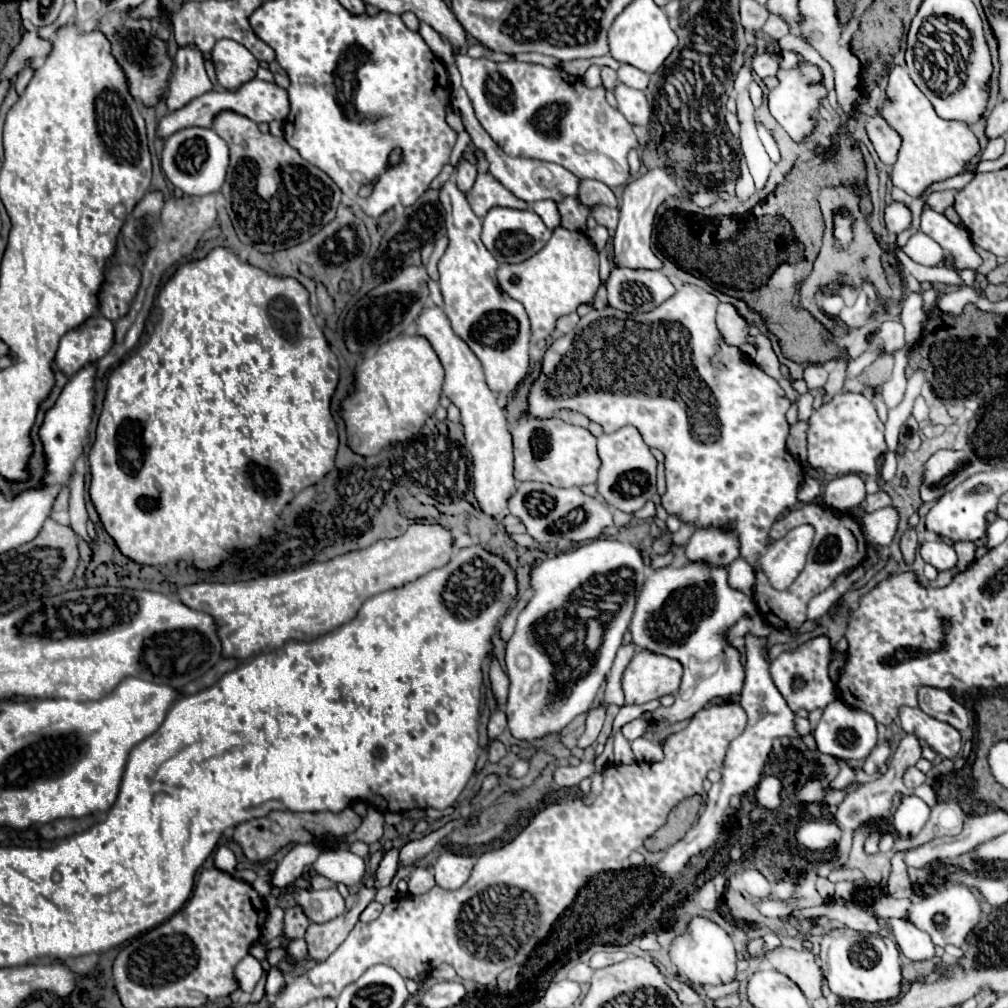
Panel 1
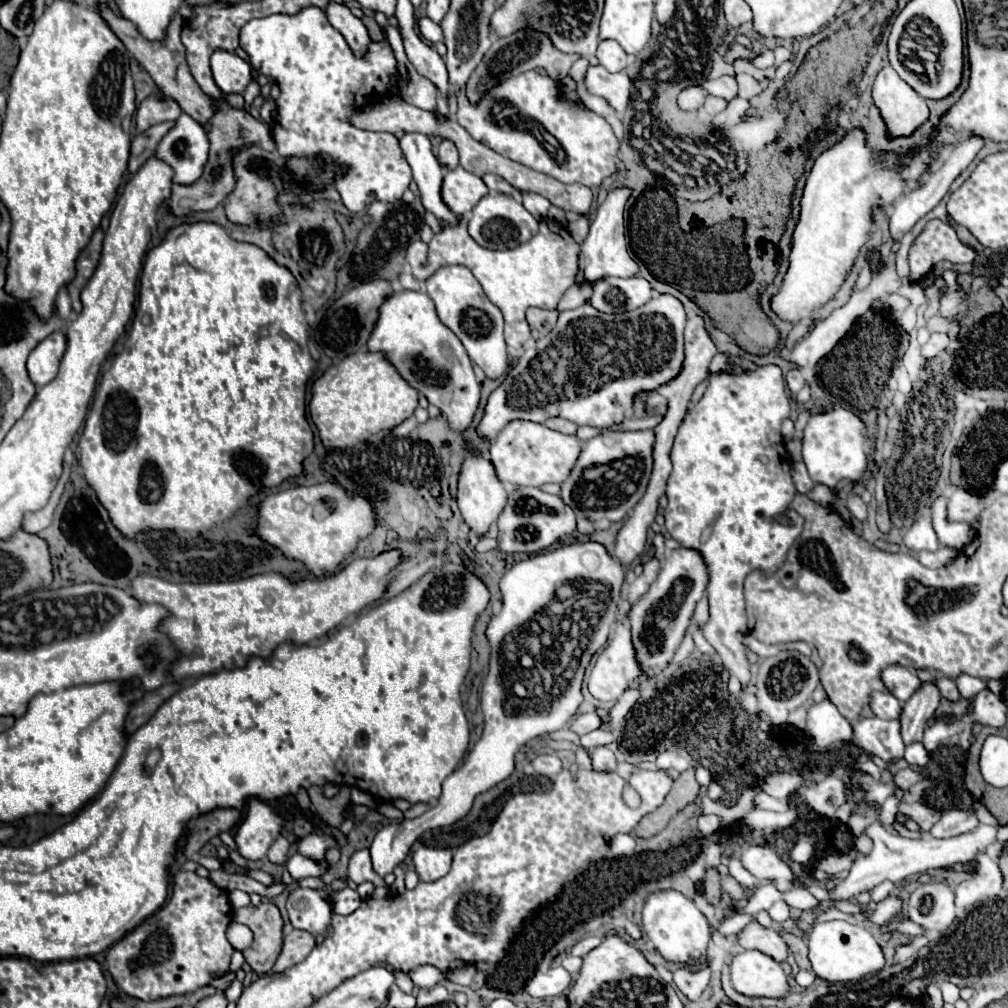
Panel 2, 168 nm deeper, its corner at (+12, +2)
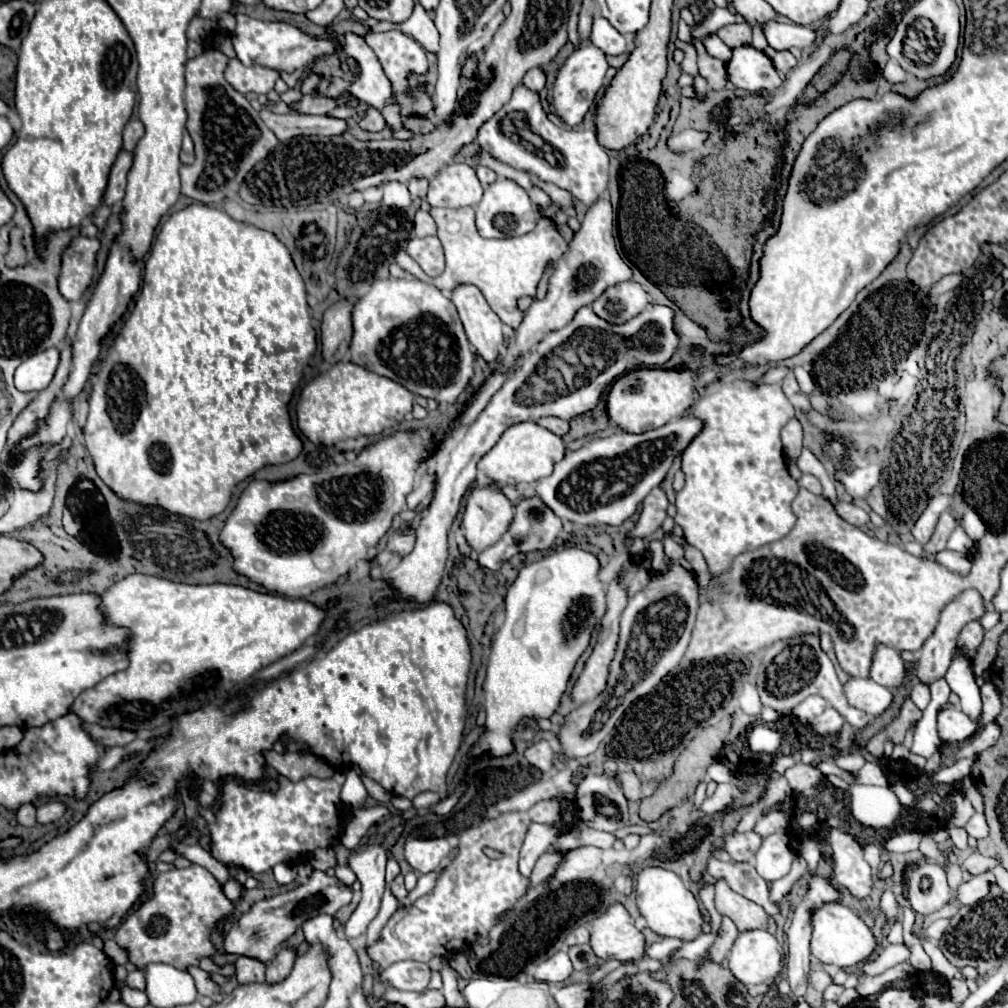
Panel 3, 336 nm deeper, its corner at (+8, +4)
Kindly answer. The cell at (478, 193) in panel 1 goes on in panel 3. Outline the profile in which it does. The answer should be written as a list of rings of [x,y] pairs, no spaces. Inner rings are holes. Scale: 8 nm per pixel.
[[[450,164],[430,180],[428,204],[444,208],[476,206],[482,198],[482,184],[476,170],[466,164]]]

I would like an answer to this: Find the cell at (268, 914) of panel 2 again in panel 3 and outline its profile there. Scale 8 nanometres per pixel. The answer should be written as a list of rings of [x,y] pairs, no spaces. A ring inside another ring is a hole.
[[[238,956],[234,960],[234,976],[238,980],[238,984],[252,984],[252,982],[264,982],[264,972],[266,972],[266,964],[252,960],[252,958],[244,958]]]

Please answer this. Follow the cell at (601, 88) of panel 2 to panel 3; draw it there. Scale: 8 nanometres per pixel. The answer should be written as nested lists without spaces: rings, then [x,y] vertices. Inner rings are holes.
[[[588,46],[588,48],[574,50],[564,60],[564,64],[558,68],[556,78],[554,78],[554,84],[552,84],[552,106],[554,106],[554,114],[566,126],[578,126],[582,122],[584,114],[594,106],[594,98],[596,98],[598,90],[604,84],[606,70],[608,70],[606,56],[596,46]]]

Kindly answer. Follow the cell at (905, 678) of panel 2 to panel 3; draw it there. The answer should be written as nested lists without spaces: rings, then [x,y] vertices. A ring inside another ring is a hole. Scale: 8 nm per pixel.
[[[876,646],[876,652],[872,656],[872,668],[870,668],[870,678],[890,690],[896,690],[906,674],[906,664],[900,658],[900,654],[894,648]]]

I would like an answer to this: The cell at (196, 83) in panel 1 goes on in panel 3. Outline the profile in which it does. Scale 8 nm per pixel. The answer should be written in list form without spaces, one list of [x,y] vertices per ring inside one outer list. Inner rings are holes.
[[[132,120],[126,124],[124,128],[124,144],[122,144],[122,150],[126,152],[132,152],[136,142],[140,140],[140,136],[144,134],[144,126],[140,124],[140,120]]]

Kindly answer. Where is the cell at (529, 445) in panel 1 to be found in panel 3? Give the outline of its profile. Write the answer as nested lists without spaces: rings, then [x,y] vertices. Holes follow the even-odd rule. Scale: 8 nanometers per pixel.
[[[520,422],[510,426],[496,446],[478,462],[478,470],[484,472],[496,484],[510,484],[516,486],[520,482],[538,482],[552,474],[556,462],[564,458],[564,442],[560,436],[548,432],[546,428],[538,426],[536,422]]]

